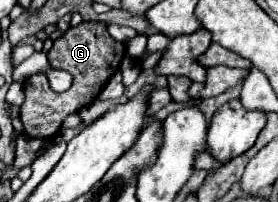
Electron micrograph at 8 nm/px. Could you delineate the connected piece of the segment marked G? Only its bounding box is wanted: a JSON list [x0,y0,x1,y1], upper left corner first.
[20,21,126,139]

